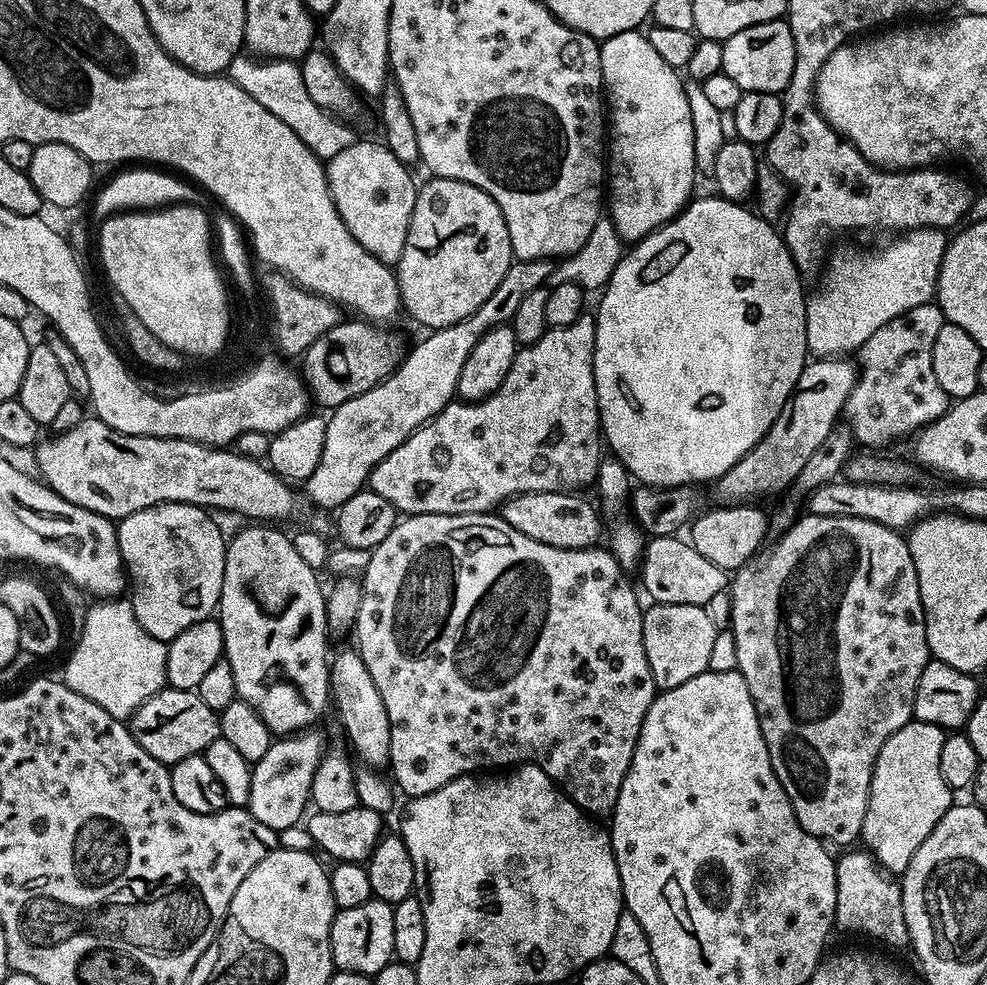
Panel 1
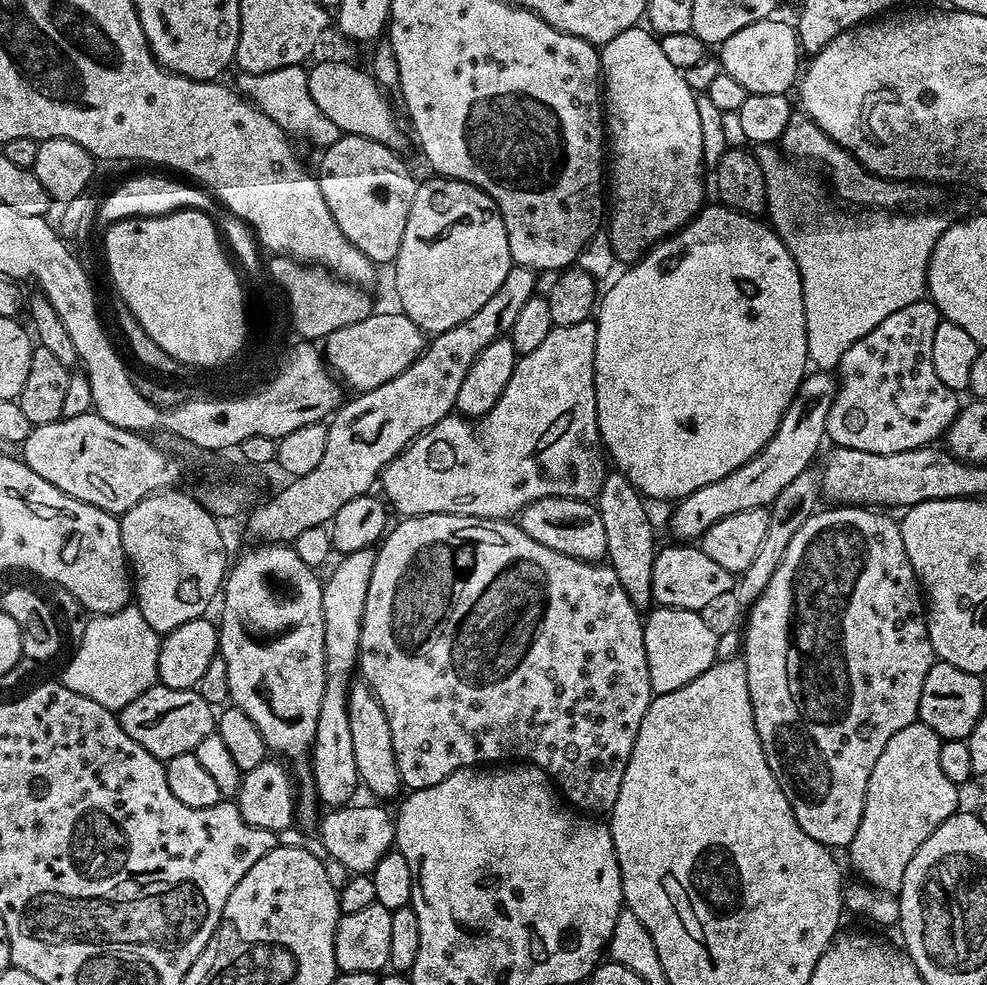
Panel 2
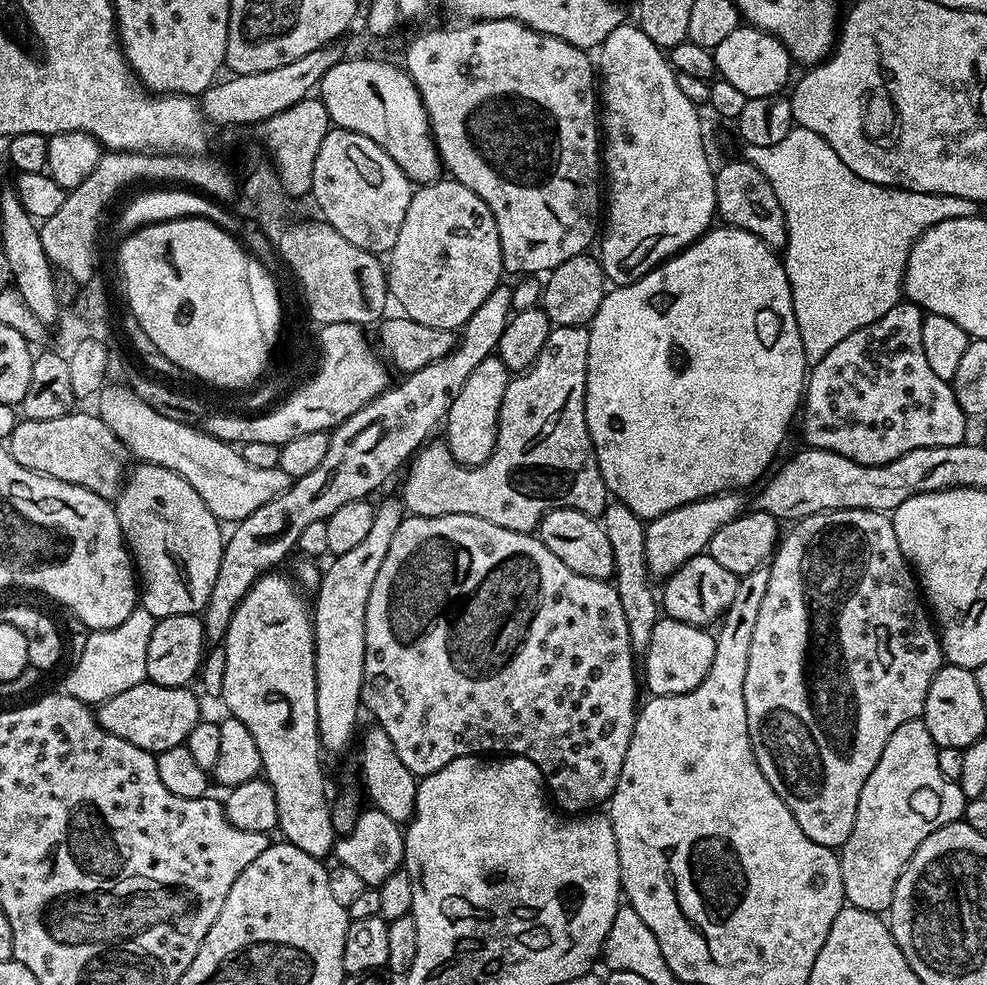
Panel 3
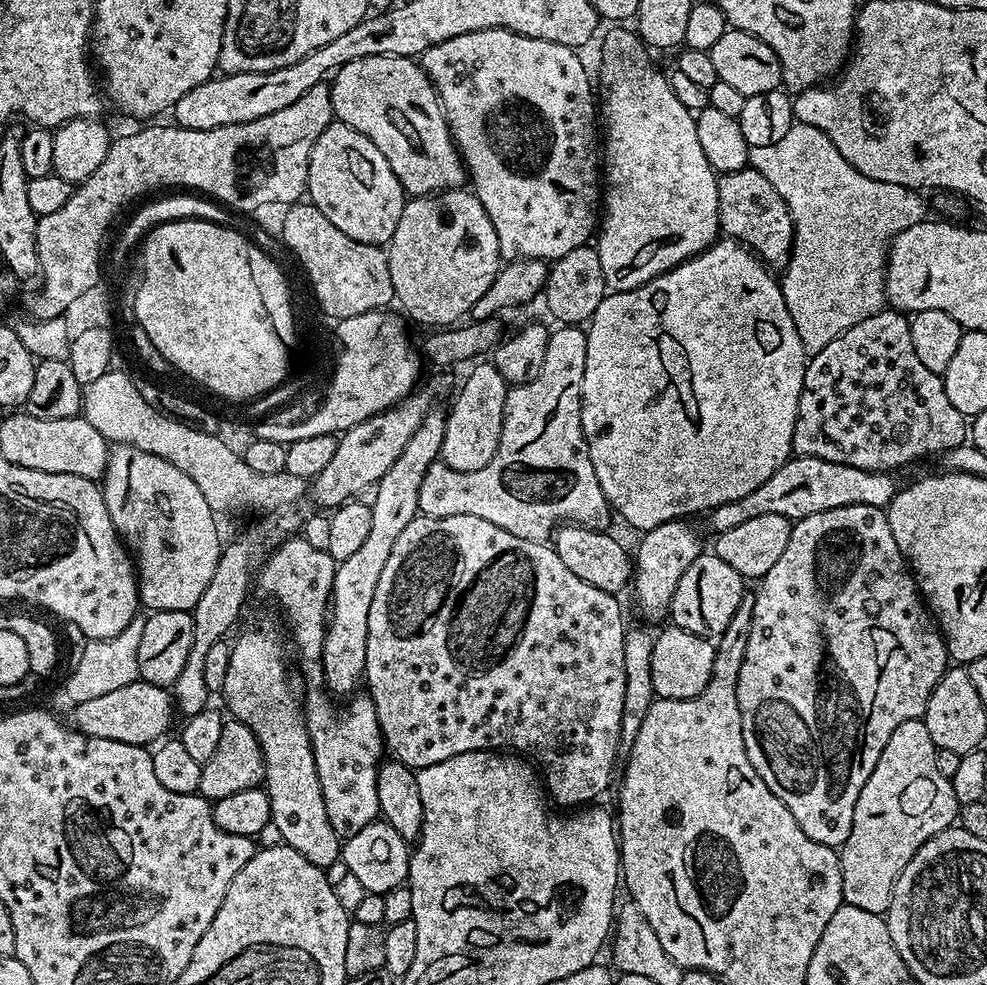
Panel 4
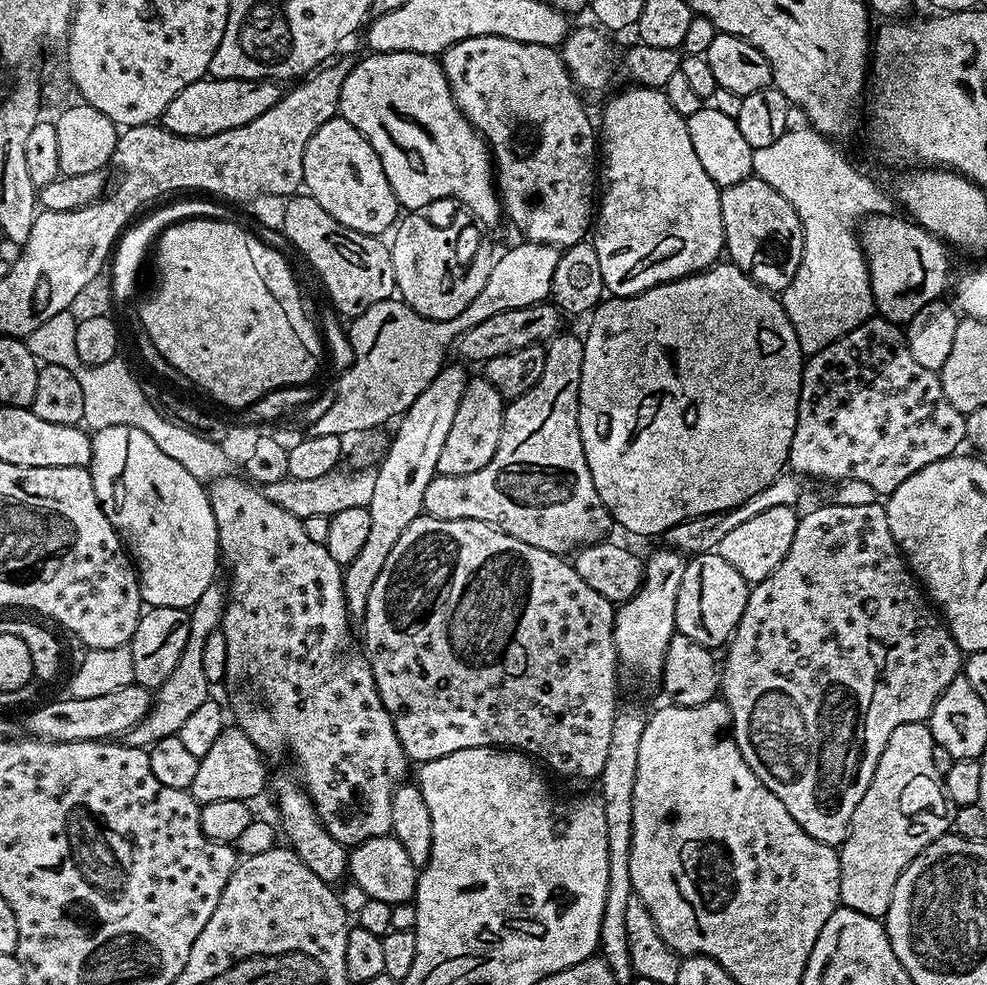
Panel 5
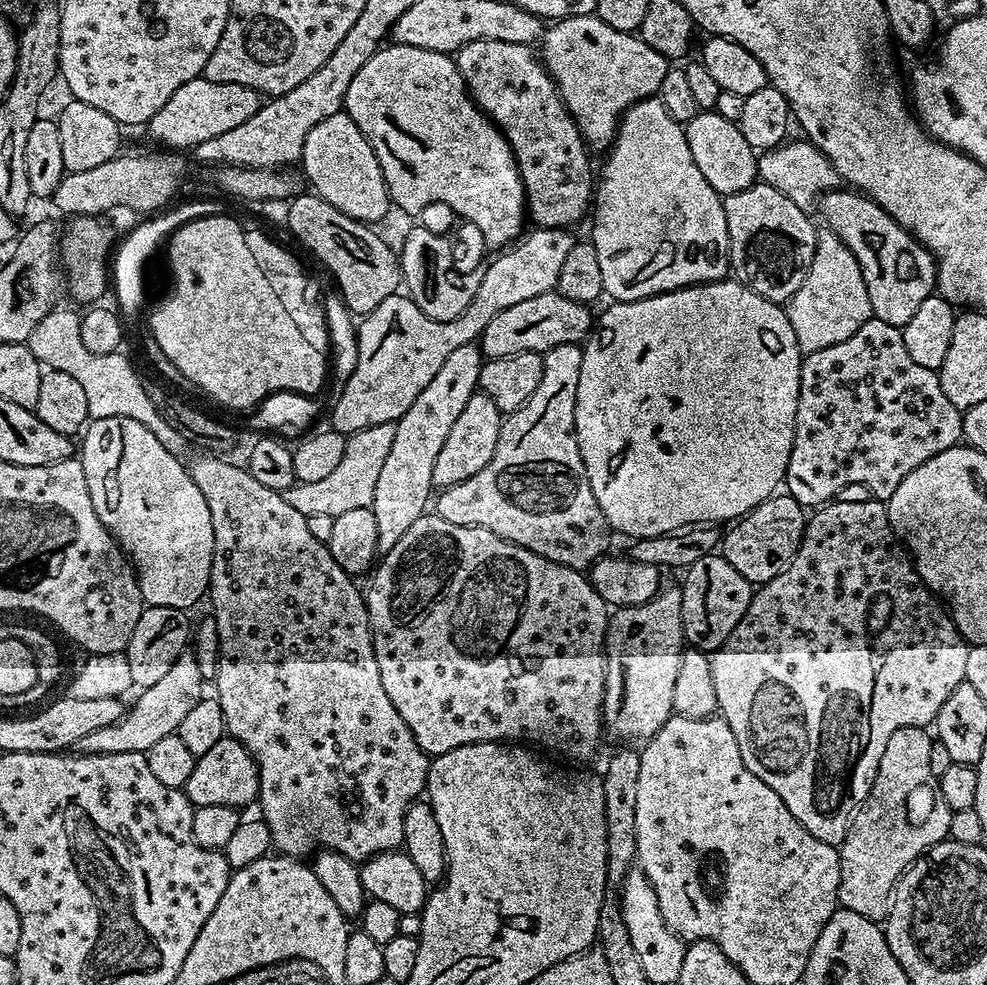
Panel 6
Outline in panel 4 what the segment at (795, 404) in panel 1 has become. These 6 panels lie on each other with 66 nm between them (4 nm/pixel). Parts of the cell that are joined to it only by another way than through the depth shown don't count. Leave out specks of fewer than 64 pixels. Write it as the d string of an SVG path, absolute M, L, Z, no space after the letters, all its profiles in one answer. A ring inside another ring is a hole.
M687 519L671 520L654 530L643 533L639 538L640 545L634 551L634 588L636 600L640 603L640 612L652 620L660 620L669 615L672 606L672 595L678 590L678 578L686 574L686 566L702 554L700 536L691 528Z

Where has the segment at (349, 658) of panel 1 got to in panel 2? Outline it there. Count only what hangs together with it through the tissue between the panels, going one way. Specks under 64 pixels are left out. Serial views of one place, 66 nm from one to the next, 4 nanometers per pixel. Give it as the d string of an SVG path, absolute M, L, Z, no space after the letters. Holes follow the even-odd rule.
M356 682L348 689L348 713L350 735L354 738L354 763L358 766L361 785L365 789L368 787L374 795L381 796L376 797L381 801L395 801L401 795L402 785L398 774L398 758L394 758L394 738L390 738L390 722L386 722L386 714L367 684Z

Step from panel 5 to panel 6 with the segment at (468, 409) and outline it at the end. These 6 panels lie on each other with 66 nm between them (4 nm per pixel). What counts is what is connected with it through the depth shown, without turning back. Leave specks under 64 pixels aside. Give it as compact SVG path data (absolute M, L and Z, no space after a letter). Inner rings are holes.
M476 391L466 402L462 414L458 414L450 434L438 453L438 459L434 462L433 489L443 490L450 486L458 486L458 482L466 482L466 478L474 478L490 458L494 458L494 450L498 446L498 434L502 423L502 414L494 402L482 391Z

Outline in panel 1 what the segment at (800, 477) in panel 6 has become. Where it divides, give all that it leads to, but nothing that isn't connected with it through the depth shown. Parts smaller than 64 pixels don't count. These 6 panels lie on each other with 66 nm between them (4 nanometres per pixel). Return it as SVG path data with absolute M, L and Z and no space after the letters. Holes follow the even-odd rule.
M923 304L914 306L914 310L906 310L898 318L894 318L882 330L870 334L866 342L858 350L858 375L854 390L850 390L850 398L846 398L842 413L843 423L852 432L852 439L857 445L865 444L868 450L884 450L887 444L900 440L903 436L911 437L925 428L930 422L938 419L950 406L950 397L938 386L938 378L934 378L934 338L938 338L938 330L946 323L944 311L939 304Z

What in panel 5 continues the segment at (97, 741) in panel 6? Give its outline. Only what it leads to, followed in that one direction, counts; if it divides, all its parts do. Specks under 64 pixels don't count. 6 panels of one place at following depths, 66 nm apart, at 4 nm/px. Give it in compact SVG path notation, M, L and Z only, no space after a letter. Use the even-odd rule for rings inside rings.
M213 582L206 586L202 598L194 602L188 612L190 622L190 638L186 638L186 650L182 650L182 658L178 658L178 666L170 670L170 678L162 682L162 686L155 689L154 699L148 713L135 727L124 735L124 742L132 748L148 748L164 737L177 735L182 730L182 722L202 706L202 702L210 699L210 685L206 678L206 670L202 663L202 653L206 647L206 638L220 626L220 619L224 616L224 602L226 588L223 583Z

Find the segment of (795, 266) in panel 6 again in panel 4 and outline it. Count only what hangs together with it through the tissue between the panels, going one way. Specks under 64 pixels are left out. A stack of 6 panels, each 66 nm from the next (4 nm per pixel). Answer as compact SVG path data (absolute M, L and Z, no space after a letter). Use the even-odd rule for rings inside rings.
M751 166L737 172L723 173L716 185L721 233L739 240L769 269L787 268L792 257L796 227L786 202L782 202L782 194L778 194L778 190L774 190L774 186L770 186L770 182L766 182L766 178L762 178L762 174L758 174L758 170Z

